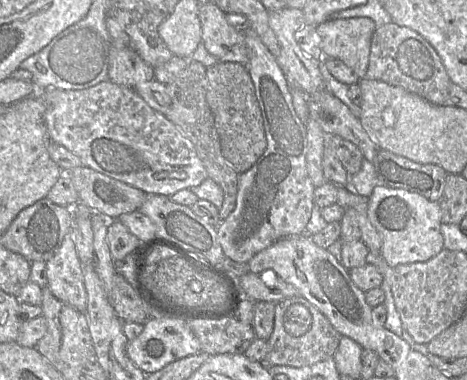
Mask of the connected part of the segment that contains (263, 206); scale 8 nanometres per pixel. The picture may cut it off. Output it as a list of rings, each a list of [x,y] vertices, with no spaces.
[[[251,27],[243,32],[248,51],[247,68],[261,109],[267,147],[249,170],[239,174],[236,206],[217,227],[217,237],[225,256],[248,263],[255,254],[278,240],[306,232],[316,188],[306,166],[306,123],[294,109],[285,75],[257,33]]]

